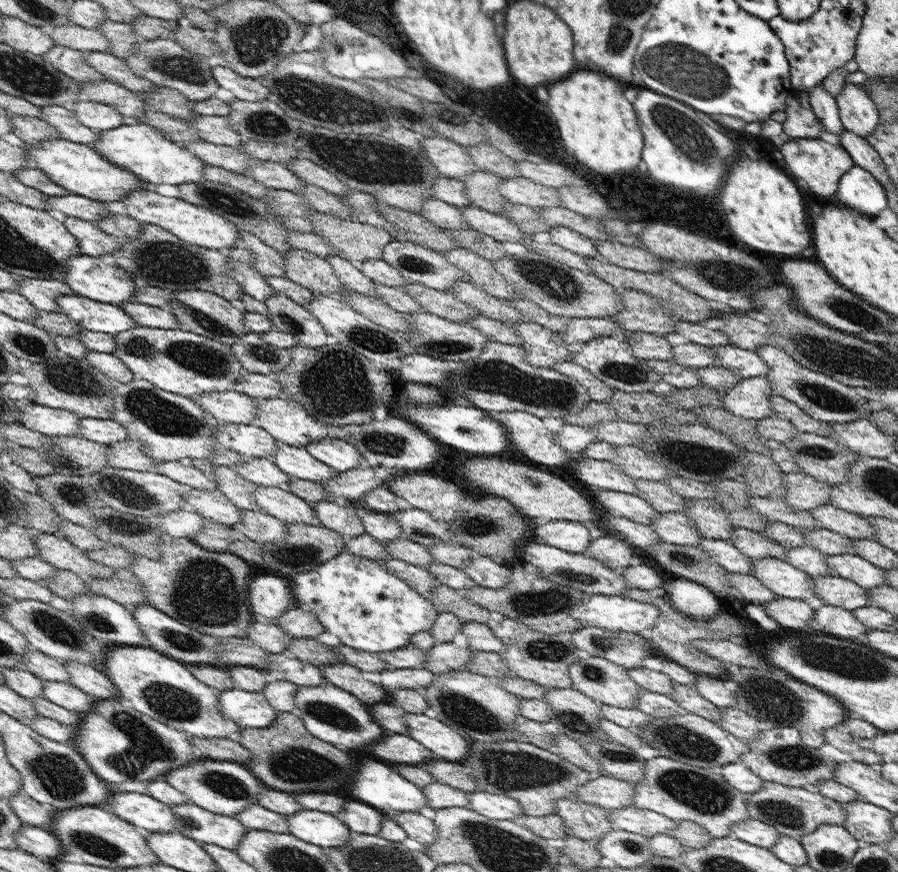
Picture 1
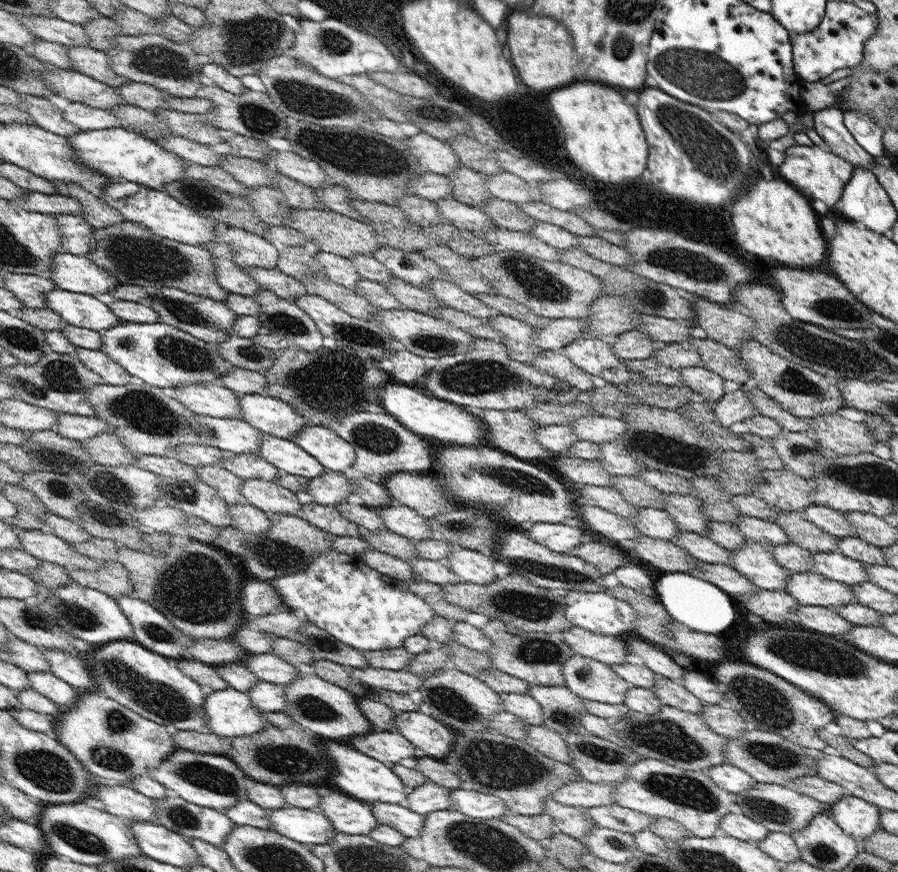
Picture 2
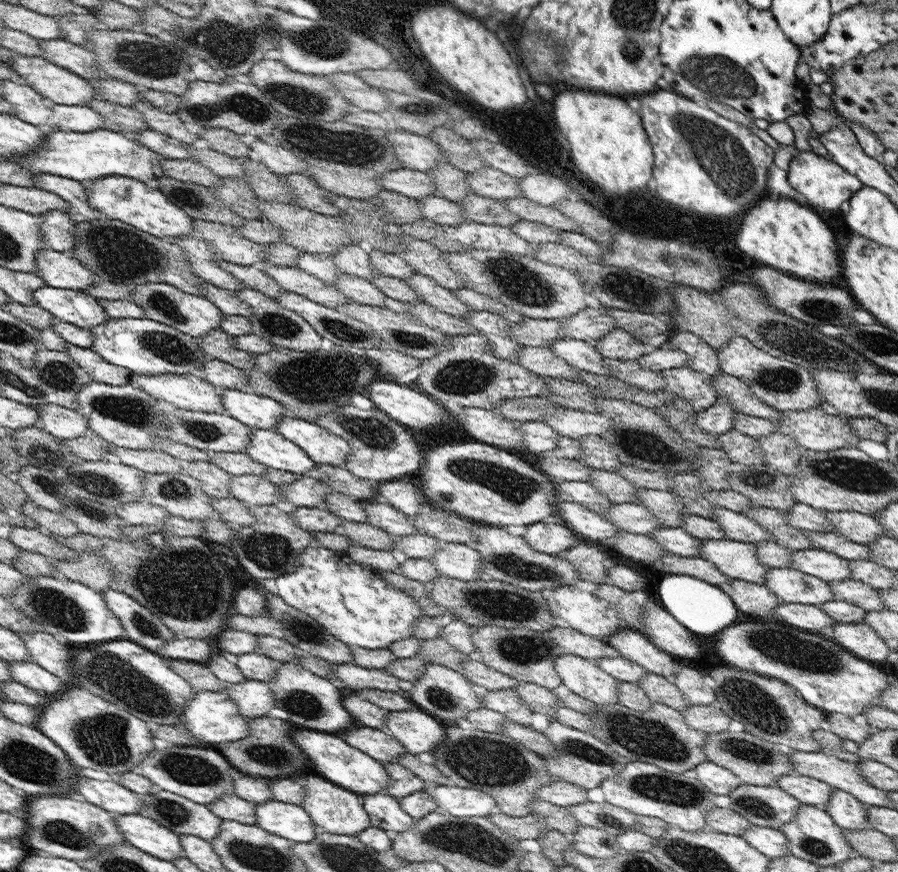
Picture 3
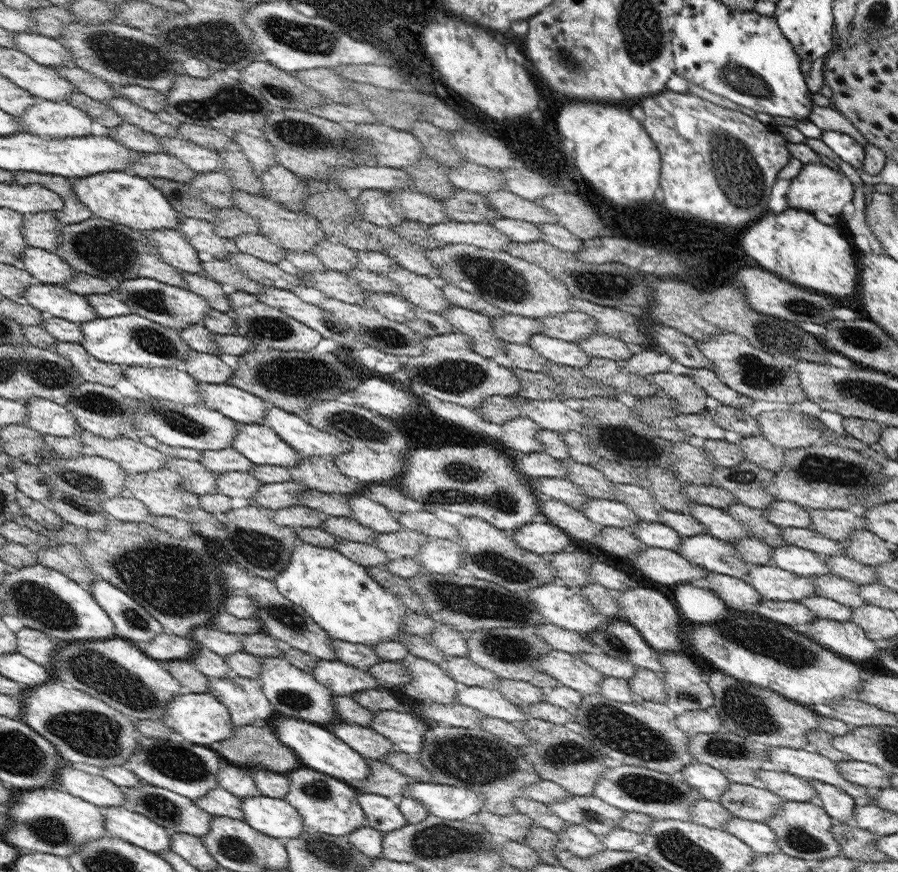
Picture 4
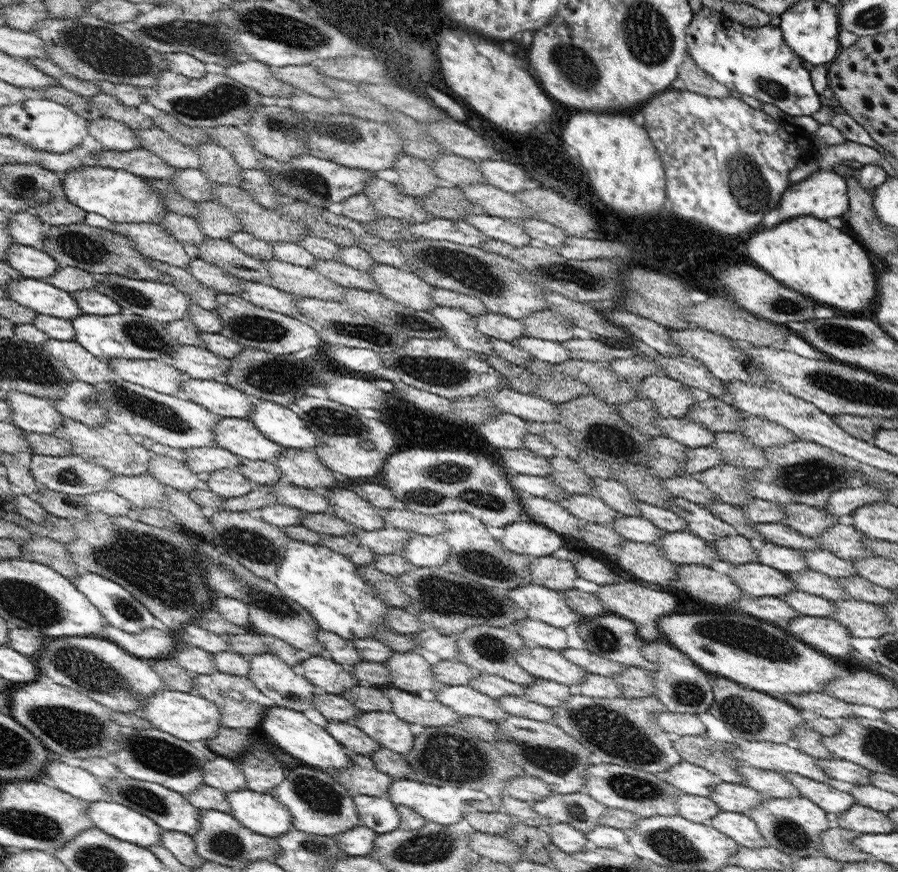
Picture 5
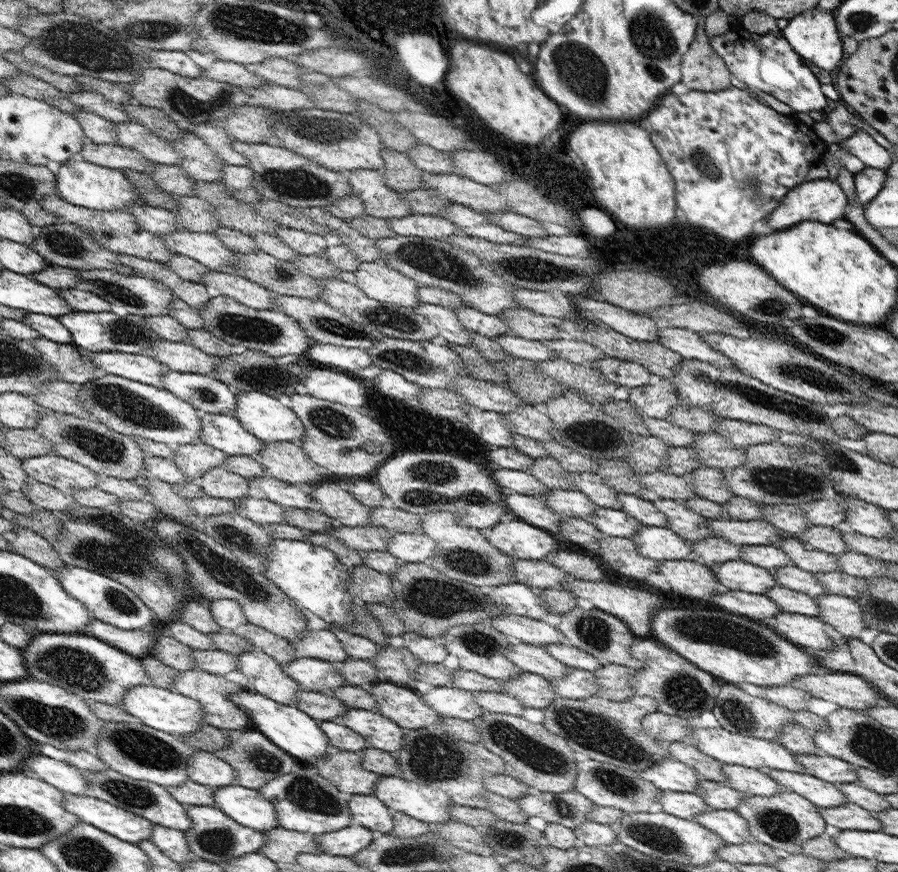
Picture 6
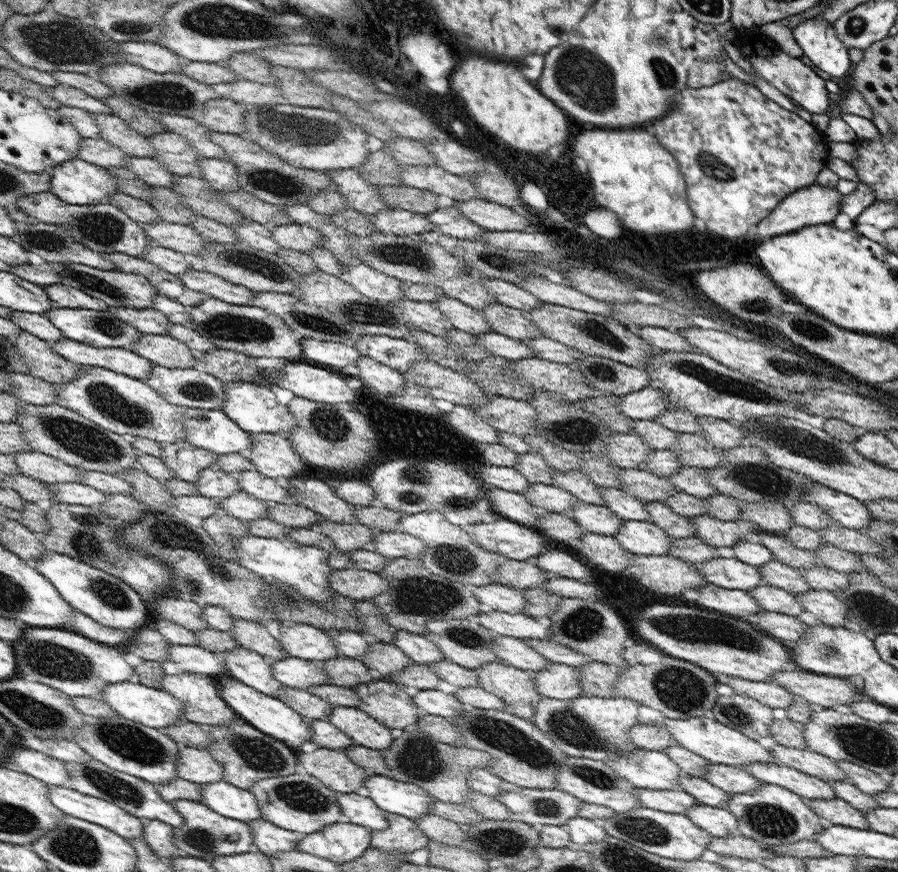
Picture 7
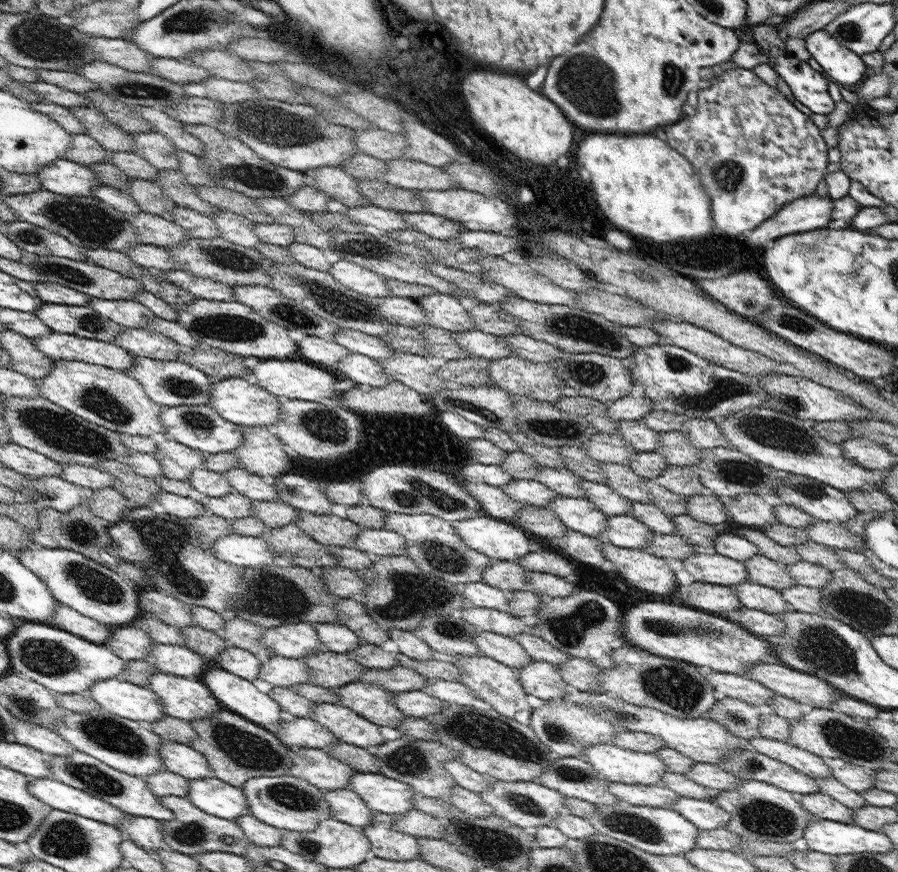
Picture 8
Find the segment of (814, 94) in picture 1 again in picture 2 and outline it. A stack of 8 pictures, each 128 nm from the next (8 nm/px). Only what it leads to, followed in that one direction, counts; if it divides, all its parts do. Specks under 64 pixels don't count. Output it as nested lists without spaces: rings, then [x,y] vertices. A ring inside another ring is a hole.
[[[827,108],[812,113],[812,128],[823,140],[826,149],[849,162],[852,168],[871,170],[873,159],[868,152],[859,146],[842,122],[843,112],[835,108]]]

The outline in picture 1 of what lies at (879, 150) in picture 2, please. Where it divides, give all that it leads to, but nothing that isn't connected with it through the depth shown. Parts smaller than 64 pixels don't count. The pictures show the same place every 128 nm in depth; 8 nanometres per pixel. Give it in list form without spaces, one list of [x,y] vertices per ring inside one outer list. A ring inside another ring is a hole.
[[[844,84],[834,100],[844,130],[857,134],[859,138],[869,136],[880,122],[878,108],[863,85]]]

